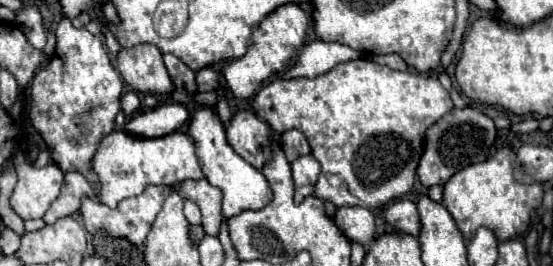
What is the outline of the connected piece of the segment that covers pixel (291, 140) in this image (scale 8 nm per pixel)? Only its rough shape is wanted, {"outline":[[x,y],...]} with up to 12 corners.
{"outline":[[298,130],[282,134],[288,162],[310,154],[310,144]]}

